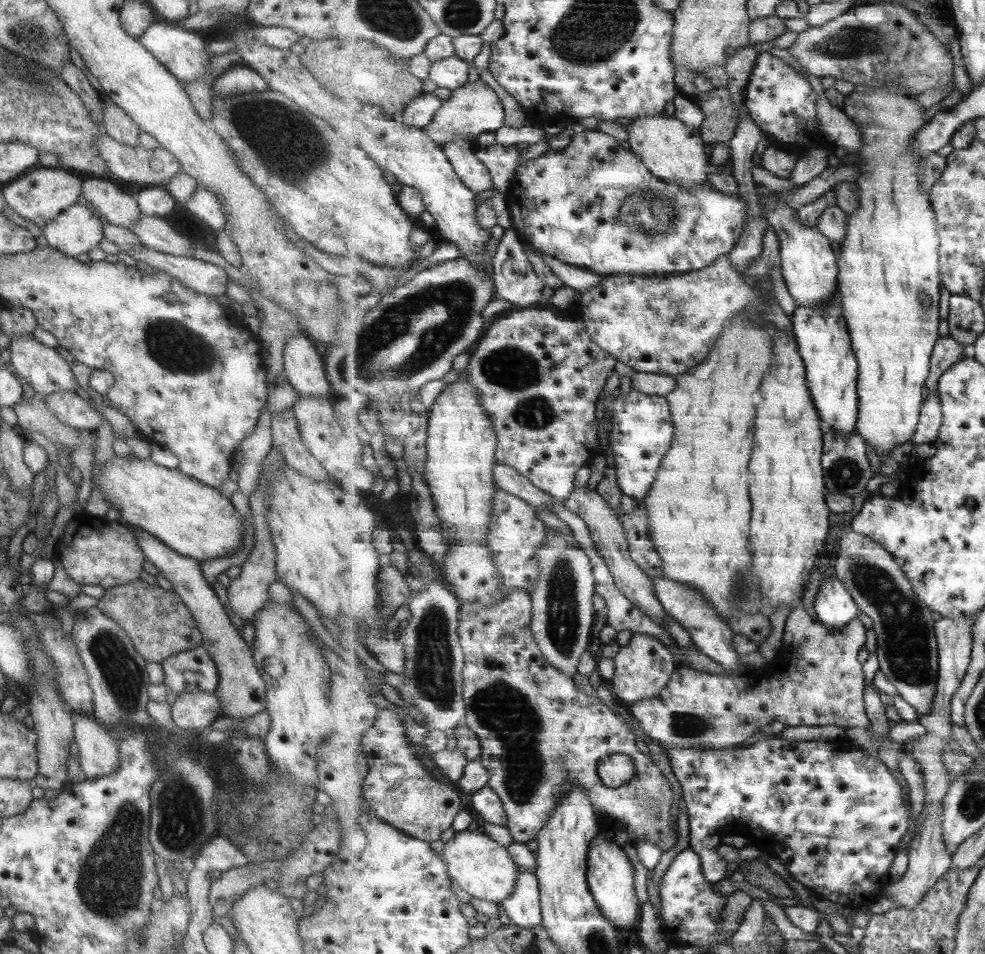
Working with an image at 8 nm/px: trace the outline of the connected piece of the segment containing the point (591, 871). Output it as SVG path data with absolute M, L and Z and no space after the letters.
M598 835L590 850L588 862L588 881L595 900L602 908L602 913L618 927L631 928L639 920L641 903L637 898L635 888L635 868L627 852L613 842L607 841L603 835Z

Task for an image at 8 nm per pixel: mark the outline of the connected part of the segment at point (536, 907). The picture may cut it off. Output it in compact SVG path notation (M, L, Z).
M521 872L513 893L501 904L511 923L523 929L535 929L544 923L540 882L536 873Z

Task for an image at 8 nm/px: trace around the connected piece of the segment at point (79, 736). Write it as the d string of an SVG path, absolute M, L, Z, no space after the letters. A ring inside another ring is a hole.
M73 713L73 740L78 746L78 764L86 778L99 778L107 776L120 765L120 752L118 742L113 734L107 731L103 724L97 723L92 715Z

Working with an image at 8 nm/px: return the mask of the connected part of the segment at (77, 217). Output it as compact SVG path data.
M72 204L40 227L47 246L75 258L97 247L102 224L86 206Z

